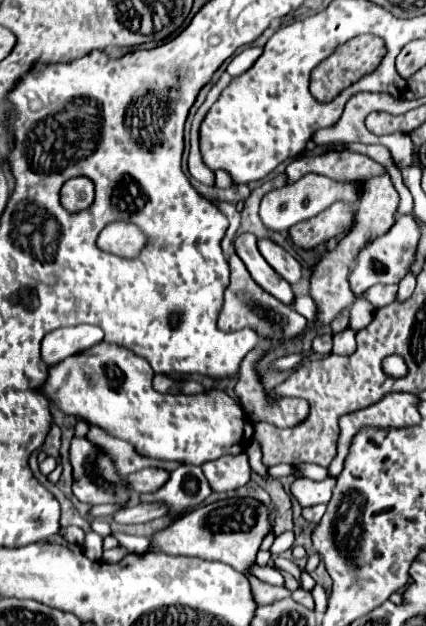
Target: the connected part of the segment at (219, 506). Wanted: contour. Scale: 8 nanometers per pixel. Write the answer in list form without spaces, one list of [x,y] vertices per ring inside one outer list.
[[[227,498],[199,506],[197,510],[187,512],[183,518],[175,520],[165,530],[159,530],[151,538],[151,548],[153,552],[171,556],[197,556],[203,560],[217,560],[233,566],[239,572],[245,572],[247,566],[255,562],[255,554],[269,532],[273,532],[271,506],[265,506],[255,498]]]

